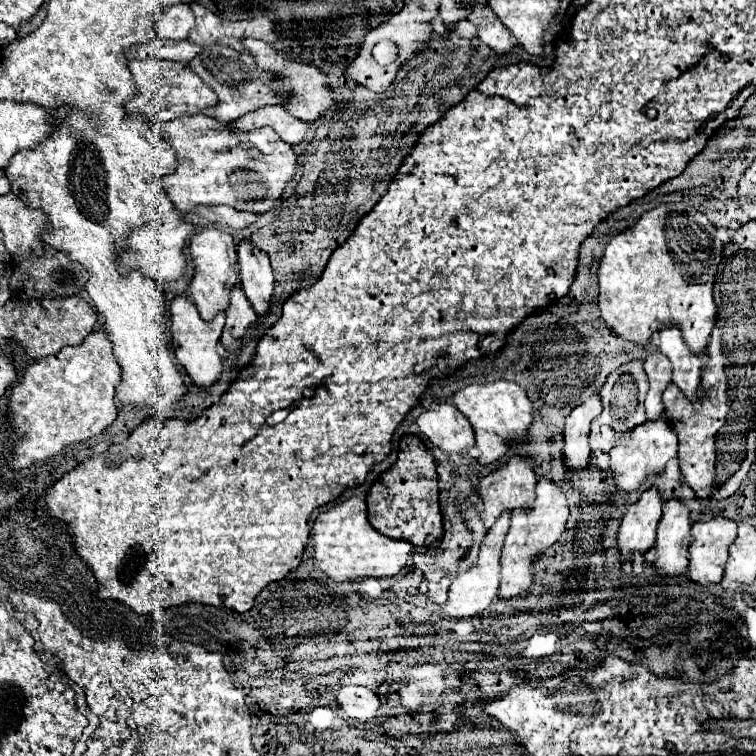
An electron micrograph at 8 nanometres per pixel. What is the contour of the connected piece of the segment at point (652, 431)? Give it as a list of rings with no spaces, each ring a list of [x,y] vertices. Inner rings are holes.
[[[662,416],[662,420],[658,420],[658,422],[644,422],[642,426],[634,428],[634,432],[624,434],[622,444],[616,446],[614,450],[610,450],[610,472],[612,472],[618,492],[630,494],[630,492],[638,490],[640,484],[648,476],[662,474],[666,468],[666,462],[676,456],[678,438],[674,436],[674,428],[670,428],[668,424],[670,422],[666,420],[666,416]]]

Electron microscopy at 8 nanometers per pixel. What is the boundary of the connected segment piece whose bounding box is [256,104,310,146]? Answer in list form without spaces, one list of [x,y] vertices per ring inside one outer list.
[[[280,104],[278,106],[264,106],[264,108],[260,108],[260,116],[258,118],[260,118],[260,122],[258,122],[256,128],[262,128],[262,126],[274,128],[278,132],[278,136],[290,146],[306,140],[306,132],[310,128],[308,122],[302,122],[300,118],[294,118]]]

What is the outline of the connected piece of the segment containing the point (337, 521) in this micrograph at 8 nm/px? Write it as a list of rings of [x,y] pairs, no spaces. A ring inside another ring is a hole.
[[[350,498],[336,504],[326,514],[320,514],[312,528],[314,538],[314,558],[320,570],[334,582],[354,582],[360,578],[390,578],[396,576],[404,566],[414,546],[402,540],[390,540],[380,532],[374,532],[368,522],[366,502],[360,498]]]

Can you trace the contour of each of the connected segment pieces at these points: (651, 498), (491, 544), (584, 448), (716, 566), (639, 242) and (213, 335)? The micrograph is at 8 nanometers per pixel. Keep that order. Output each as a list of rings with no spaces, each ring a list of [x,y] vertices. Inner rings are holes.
[[[650,488],[632,504],[618,530],[620,562],[634,562],[636,554],[646,554],[654,546],[654,532],[662,516],[662,500],[656,488]]]
[[[506,512],[506,516],[500,516],[494,524],[494,528],[484,536],[484,542],[480,546],[480,556],[478,562],[474,564],[474,568],[470,568],[470,572],[462,572],[462,576],[456,576],[450,584],[450,592],[448,592],[448,600],[444,602],[444,608],[440,612],[442,618],[472,618],[472,616],[482,616],[482,612],[490,606],[490,602],[498,596],[498,582],[500,582],[500,552],[502,552],[502,544],[504,544],[504,536],[508,532],[510,526],[510,514]]]
[[[596,394],[586,404],[574,408],[570,412],[570,416],[566,418],[562,458],[564,458],[564,466],[568,470],[584,470],[588,466],[590,424],[596,416],[600,416],[600,412],[602,412],[600,394]]]
[[[712,518],[692,526],[688,580],[700,586],[718,584],[728,560],[728,548],[736,536],[736,522],[728,518]]]
[[[684,202],[676,204],[660,204],[658,208],[646,212],[634,228],[614,236],[606,250],[604,258],[598,268],[600,280],[600,312],[606,326],[620,338],[630,340],[634,344],[648,344],[656,330],[664,330],[668,326],[678,326],[682,330],[682,338],[690,352],[704,354],[710,342],[710,334],[716,322],[716,304],[712,298],[714,278],[722,268],[724,252],[722,242],[716,238],[716,226],[700,214],[698,210],[690,208]]]
[[[176,296],[172,300],[170,306],[172,312],[172,344],[174,344],[174,354],[178,358],[178,362],[184,366],[184,370],[188,372],[188,376],[192,378],[192,382],[200,388],[210,388],[212,384],[216,384],[222,378],[222,358],[216,350],[218,340],[222,336],[222,328],[224,328],[224,314],[220,312],[210,324],[206,324],[200,316],[198,310],[194,308],[194,304],[186,298],[186,296]]]

